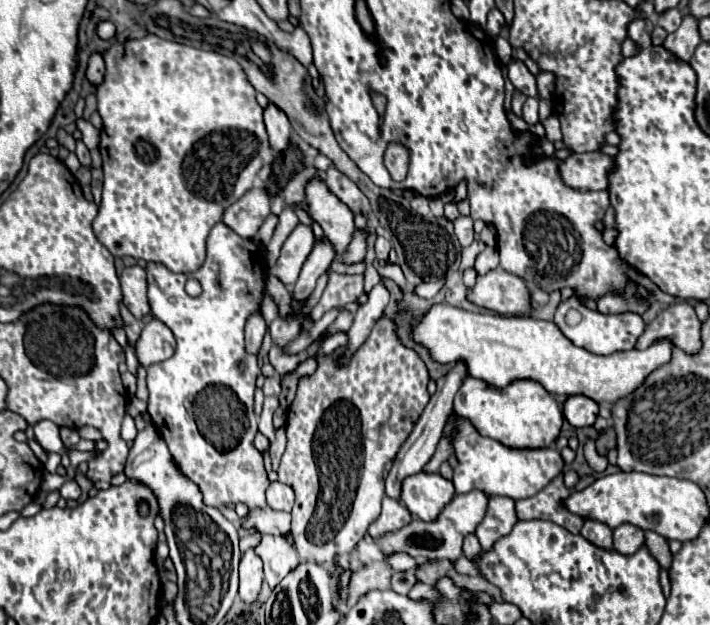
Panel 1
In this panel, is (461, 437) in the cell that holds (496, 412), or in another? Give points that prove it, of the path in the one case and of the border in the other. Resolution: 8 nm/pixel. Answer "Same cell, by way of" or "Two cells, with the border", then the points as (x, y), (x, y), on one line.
Two cells, with the border (454, 415), (467, 418), (482, 436), (492, 438), (492, 440), (496, 440), (496, 442), (500, 442), (500, 444), (513, 449), (535, 450), (554, 447)

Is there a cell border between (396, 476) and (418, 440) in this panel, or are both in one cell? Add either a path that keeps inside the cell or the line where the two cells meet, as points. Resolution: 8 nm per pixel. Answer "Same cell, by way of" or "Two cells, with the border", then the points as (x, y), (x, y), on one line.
Same cell, by way of (409, 460)

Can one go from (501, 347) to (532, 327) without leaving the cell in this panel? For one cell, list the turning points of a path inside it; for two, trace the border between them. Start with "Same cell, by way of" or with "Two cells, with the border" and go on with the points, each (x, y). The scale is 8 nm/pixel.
Same cell, by way of (518, 355)

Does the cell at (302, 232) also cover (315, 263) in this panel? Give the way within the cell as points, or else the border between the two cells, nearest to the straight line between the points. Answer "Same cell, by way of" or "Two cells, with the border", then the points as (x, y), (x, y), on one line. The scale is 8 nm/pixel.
Two cells, with the border (292, 288), (293, 285), (298, 281), (302, 266), (304, 265), (306, 258), (308, 258), (308, 256), (310, 255), (312, 248), (314, 248), (315, 241)

